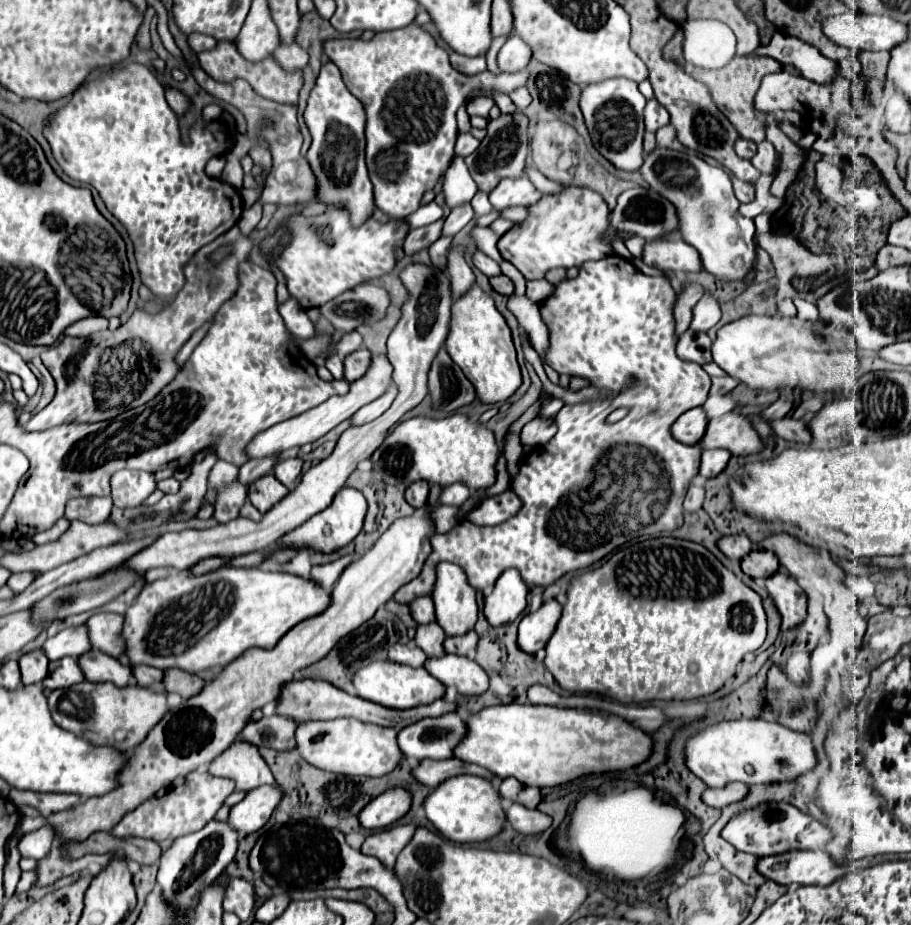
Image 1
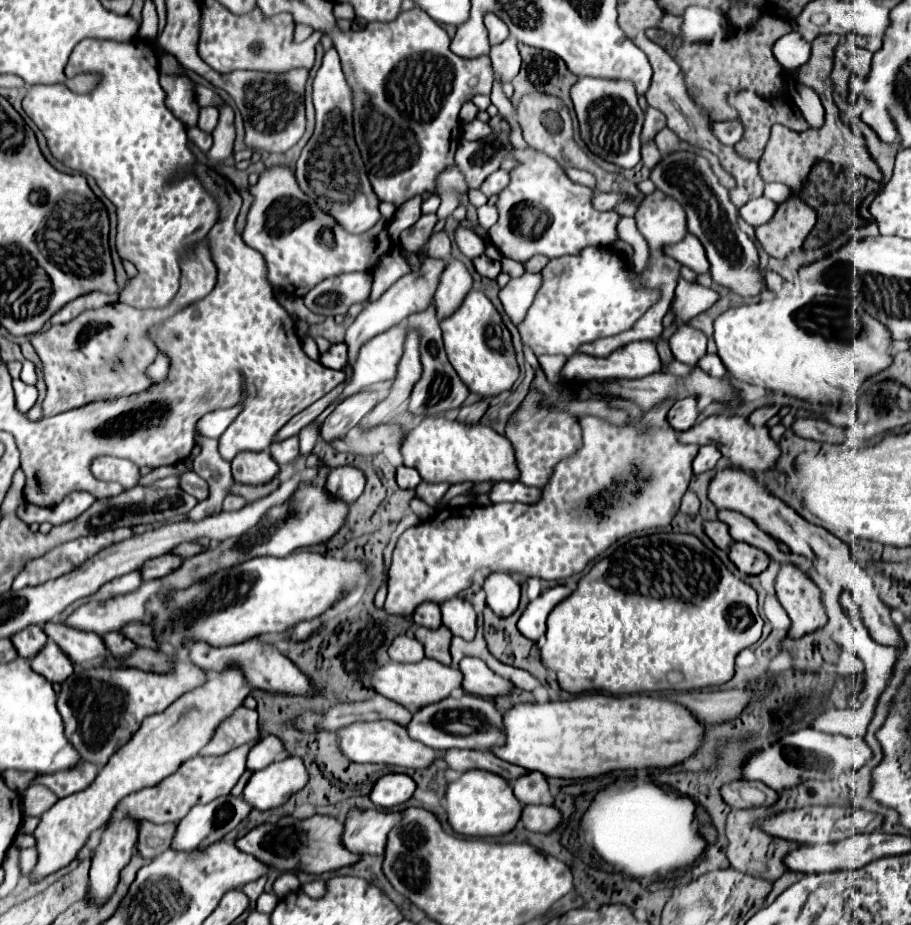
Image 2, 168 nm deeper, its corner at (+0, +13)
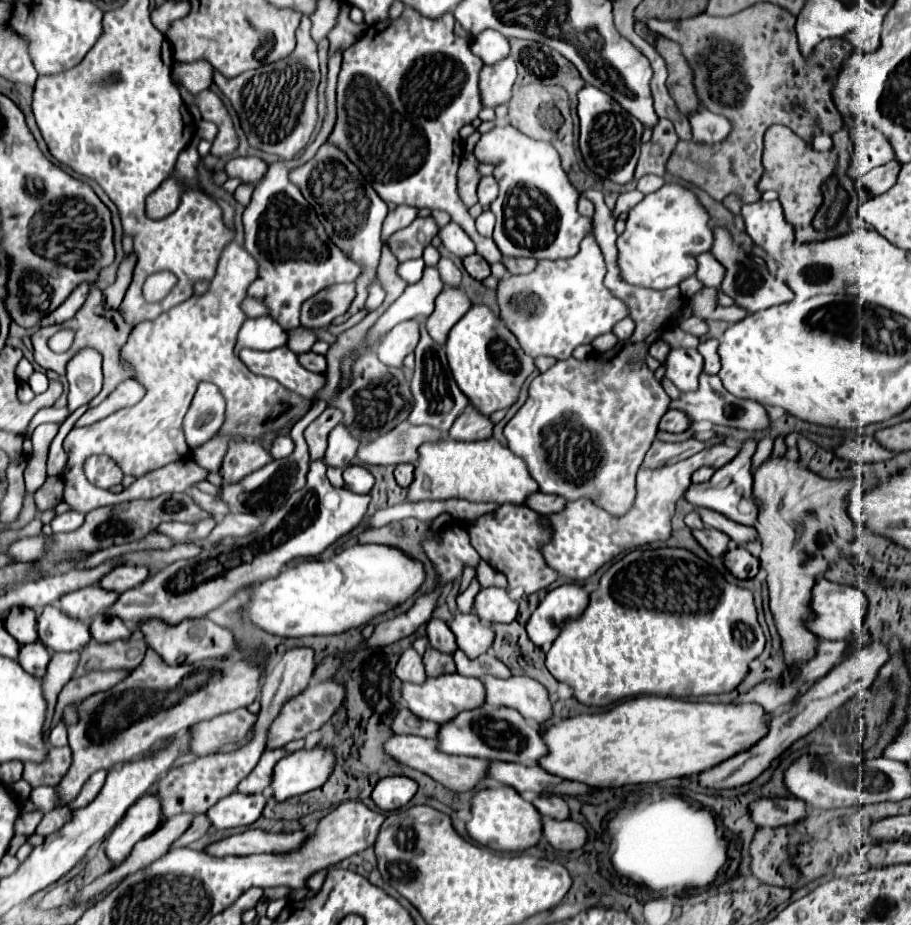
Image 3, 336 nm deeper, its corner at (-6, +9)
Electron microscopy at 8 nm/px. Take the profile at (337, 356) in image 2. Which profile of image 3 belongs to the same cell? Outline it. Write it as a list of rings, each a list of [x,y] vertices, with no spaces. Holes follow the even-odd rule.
[[[314,352],[298,354],[298,362],[300,362],[304,368],[308,368],[310,372],[322,374],[322,372],[326,370],[326,360],[324,360],[324,356],[318,356],[318,354],[314,354]]]

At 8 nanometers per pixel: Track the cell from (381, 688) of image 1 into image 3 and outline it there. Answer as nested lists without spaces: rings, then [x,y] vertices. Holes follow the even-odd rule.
[[[444,674],[438,678],[426,678],[424,684],[404,684],[402,688],[404,704],[420,718],[446,724],[454,720],[462,710],[480,708],[486,702],[486,688],[480,678],[466,678],[460,674]]]

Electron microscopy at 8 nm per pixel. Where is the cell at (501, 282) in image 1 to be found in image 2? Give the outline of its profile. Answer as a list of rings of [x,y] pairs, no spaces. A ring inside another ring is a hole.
[[[480,256],[478,260],[474,260],[474,266],[484,278],[492,278],[492,280],[502,272],[502,264],[496,260],[490,260],[486,256]]]

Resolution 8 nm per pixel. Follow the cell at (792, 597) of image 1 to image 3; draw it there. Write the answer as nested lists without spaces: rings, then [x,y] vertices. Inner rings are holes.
[[[818,578],[814,592],[812,592],[810,606],[814,608],[816,618],[808,622],[808,628],[814,634],[818,634],[818,638],[822,640],[846,640],[848,636],[854,634],[856,626],[864,624],[866,614],[868,614],[868,600],[860,588],[834,584],[834,582],[828,582],[826,578]],[[860,606],[862,606],[862,612],[860,612]]]

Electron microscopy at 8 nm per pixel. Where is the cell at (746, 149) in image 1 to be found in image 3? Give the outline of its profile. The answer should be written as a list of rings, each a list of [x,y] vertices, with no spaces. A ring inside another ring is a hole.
[[[696,110],[688,114],[690,126],[692,126],[692,136],[696,142],[704,144],[716,144],[722,142],[730,134],[730,122],[724,116],[712,114],[708,110]]]

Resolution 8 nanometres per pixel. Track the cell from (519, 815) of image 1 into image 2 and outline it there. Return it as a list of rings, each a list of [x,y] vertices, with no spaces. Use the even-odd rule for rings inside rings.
[[[524,804],[522,822],[532,832],[550,832],[560,824],[562,816],[554,806],[544,804]]]

